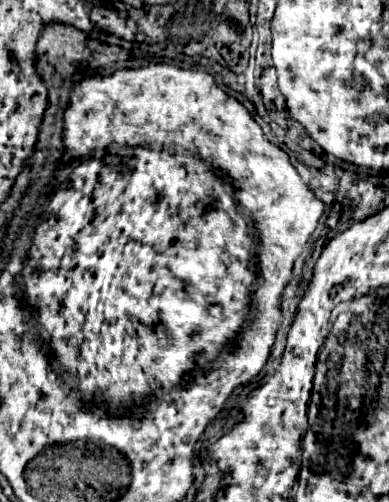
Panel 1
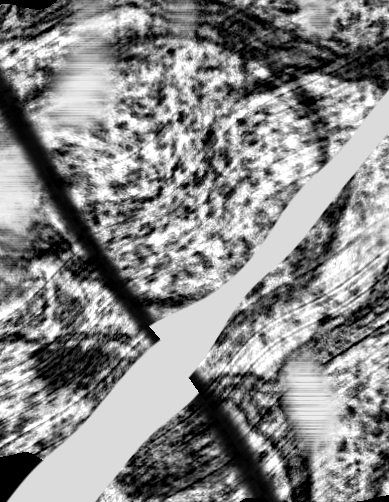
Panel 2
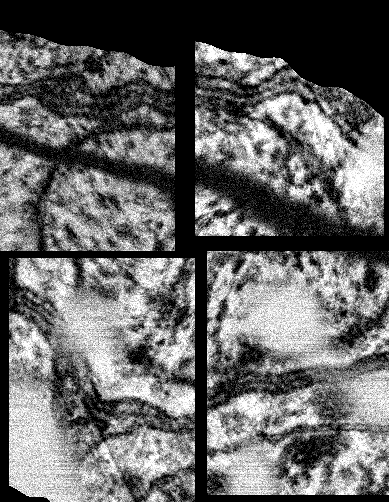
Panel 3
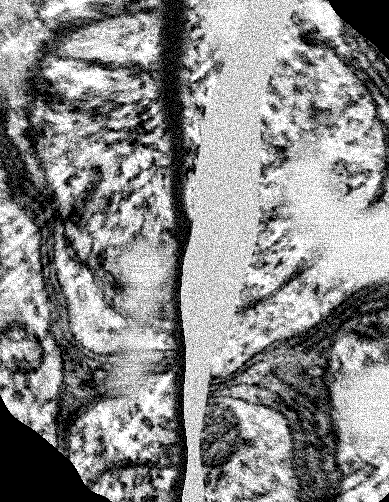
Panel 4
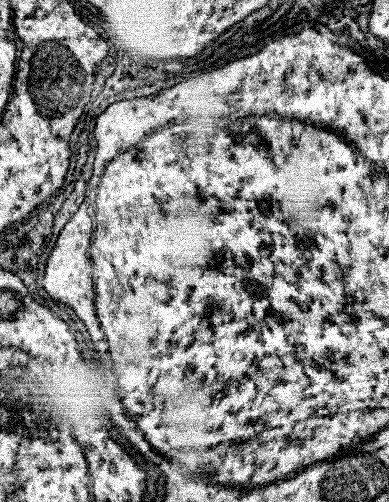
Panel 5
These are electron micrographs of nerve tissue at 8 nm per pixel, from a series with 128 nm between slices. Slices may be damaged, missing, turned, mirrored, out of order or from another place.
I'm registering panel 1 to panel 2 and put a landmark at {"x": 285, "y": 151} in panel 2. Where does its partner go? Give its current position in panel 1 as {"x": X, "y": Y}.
{"x": 136, "y": 152}

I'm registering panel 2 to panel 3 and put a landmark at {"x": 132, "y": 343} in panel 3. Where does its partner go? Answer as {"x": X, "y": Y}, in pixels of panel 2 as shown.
{"x": 261, "y": 317}

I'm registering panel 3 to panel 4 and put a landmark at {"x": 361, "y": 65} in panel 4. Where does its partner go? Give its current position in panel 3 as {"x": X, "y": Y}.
{"x": 227, "y": 84}

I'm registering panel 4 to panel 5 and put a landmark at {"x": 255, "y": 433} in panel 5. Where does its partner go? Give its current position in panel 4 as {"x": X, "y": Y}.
{"x": 128, "y": 59}

